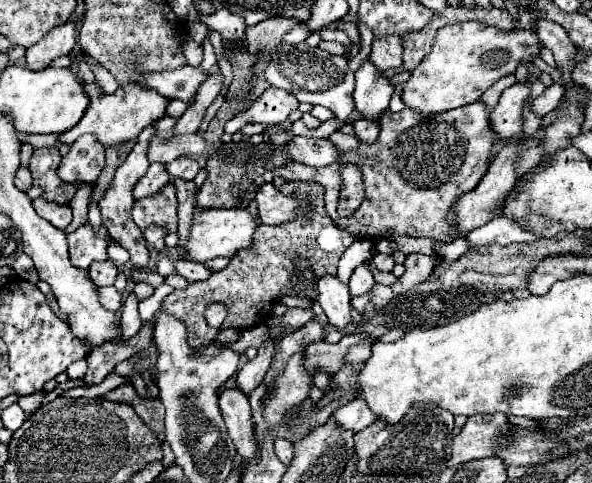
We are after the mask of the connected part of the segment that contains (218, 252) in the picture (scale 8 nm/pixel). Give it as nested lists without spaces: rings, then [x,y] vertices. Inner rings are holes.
[[[232,207],[232,209],[210,209],[210,211],[194,211],[192,217],[192,231],[184,245],[186,257],[192,261],[204,263],[214,257],[234,257],[240,249],[252,247],[252,233],[258,229],[260,217],[252,217],[248,209]]]

